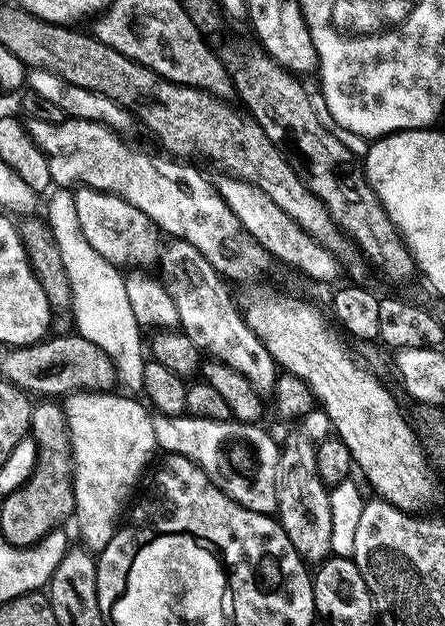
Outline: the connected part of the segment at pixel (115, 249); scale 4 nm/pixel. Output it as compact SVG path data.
M79 186L82 199L75 199L76 213L79 214L80 229L89 245L103 255L107 262L118 269L136 269L159 258L160 231L140 209L119 195L96 191L88 186Z

